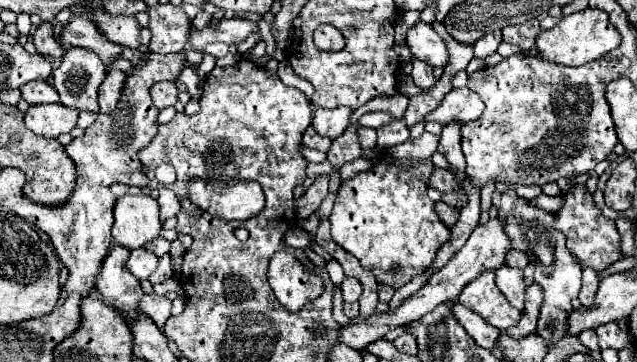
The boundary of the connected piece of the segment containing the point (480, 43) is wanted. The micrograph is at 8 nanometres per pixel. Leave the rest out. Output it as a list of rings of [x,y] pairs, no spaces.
[[[496,29],[494,35],[486,35],[474,43],[474,57],[488,57],[492,55],[498,45],[502,43],[502,29]]]

